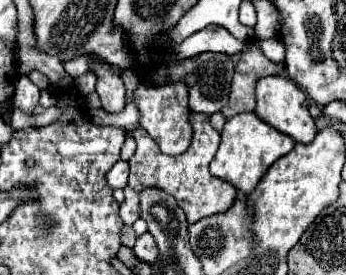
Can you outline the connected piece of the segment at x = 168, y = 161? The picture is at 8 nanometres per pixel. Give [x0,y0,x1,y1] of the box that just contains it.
[128,114,238,224]

